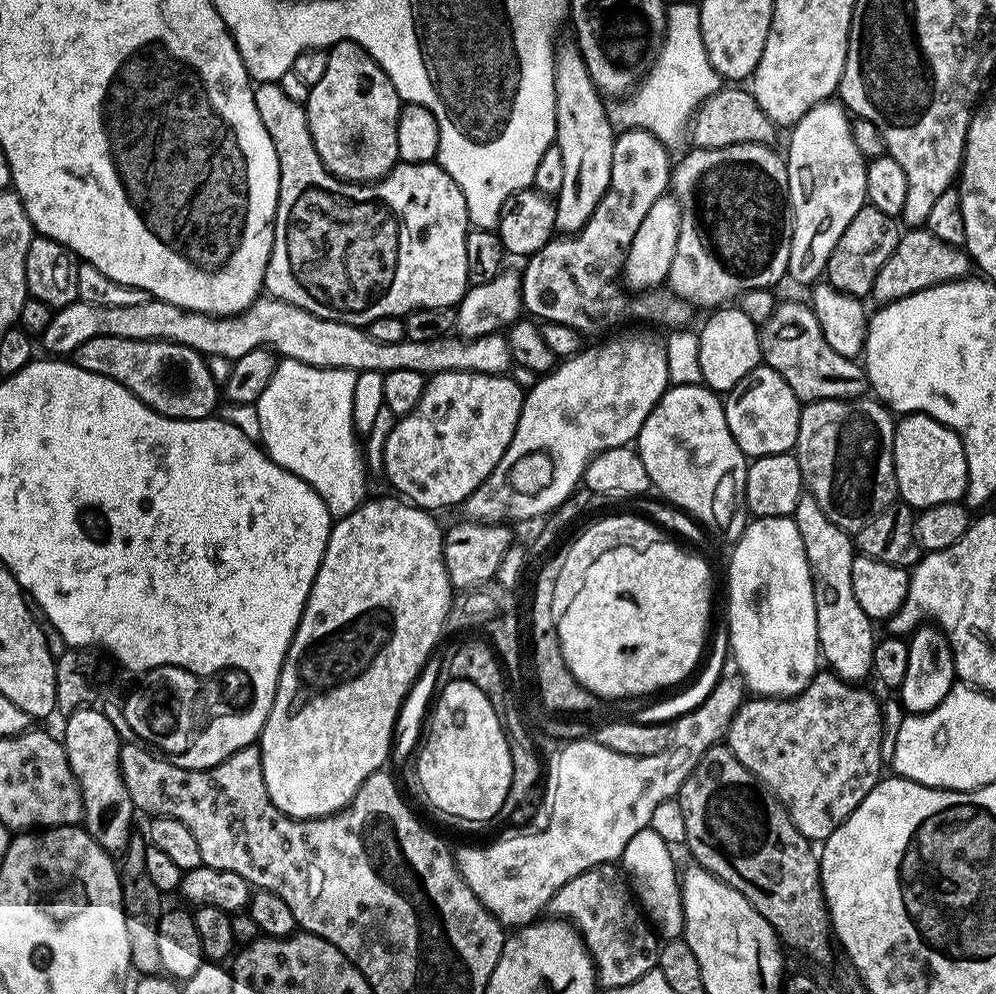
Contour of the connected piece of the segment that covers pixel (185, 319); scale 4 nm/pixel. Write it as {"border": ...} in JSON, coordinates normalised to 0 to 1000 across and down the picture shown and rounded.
{"border":[[[150,300],[147,304],[139,304],[139,308],[98,308],[79,301],[70,308],[53,313],[50,328],[46,328],[42,345],[44,345],[45,352],[48,353],[45,355],[56,360],[64,360],[69,356],[75,356],[78,348],[82,348],[82,344],[90,344],[90,340],[98,340],[99,338],[131,340],[132,342],[170,342],[176,346],[191,348],[196,354],[200,354],[209,360],[226,358],[226,363],[229,364],[238,362],[243,356],[251,356],[251,352],[271,350],[286,362],[307,364],[311,368],[319,368],[320,370],[351,372],[358,376],[363,374],[387,375],[392,372],[420,372],[427,376],[483,374],[493,378],[504,378],[515,369],[510,340],[506,336],[482,338],[478,342],[447,340],[436,344],[412,344],[408,341],[404,344],[376,344],[376,340],[371,340],[371,336],[364,329],[339,324],[338,322],[319,320],[299,308],[272,300],[258,300],[246,314],[240,314],[238,318],[222,319],[208,318],[202,314],[189,314],[187,311],[175,308],[171,304],[156,300]]]}

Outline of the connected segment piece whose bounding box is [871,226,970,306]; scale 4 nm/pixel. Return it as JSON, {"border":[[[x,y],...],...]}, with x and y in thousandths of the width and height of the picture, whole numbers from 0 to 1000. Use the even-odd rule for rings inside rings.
{"border":[[[925,227],[909,232],[904,238],[902,247],[898,247],[898,256],[890,260],[890,268],[882,272],[882,280],[878,280],[874,301],[887,308],[894,304],[902,304],[922,292],[937,290],[943,286],[952,286],[956,282],[966,282],[973,277],[974,259],[967,248],[946,243],[931,228]]]}

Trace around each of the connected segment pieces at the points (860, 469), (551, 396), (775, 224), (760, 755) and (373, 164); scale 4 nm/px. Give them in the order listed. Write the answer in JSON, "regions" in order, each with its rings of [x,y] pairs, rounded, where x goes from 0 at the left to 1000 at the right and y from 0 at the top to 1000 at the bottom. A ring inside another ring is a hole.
{"regions":[[[[879,400],[857,402],[812,402],[804,409],[801,425],[801,441],[797,458],[810,498],[825,509],[825,517],[845,534],[858,537],[890,513],[901,502],[900,474],[898,473],[898,419]]],[[[627,334],[607,346],[587,349],[582,357],[559,365],[553,374],[539,381],[536,389],[527,393],[516,441],[512,441],[512,449],[500,469],[496,469],[493,477],[466,504],[464,514],[470,518],[467,520],[484,527],[518,529],[521,523],[541,524],[549,519],[583,490],[590,466],[600,456],[638,444],[653,412],[657,412],[672,389],[667,342],[651,334]]],[[[738,145],[728,149],[696,148],[695,153],[689,154],[684,161],[678,162],[673,182],[673,193],[679,198],[679,204],[683,207],[683,234],[681,235],[681,247],[677,252],[677,262],[673,264],[669,283],[675,297],[683,302],[690,302],[700,311],[718,312],[738,303],[744,294],[751,294],[755,290],[775,290],[783,281],[786,283],[790,279],[793,243],[795,242],[795,222],[791,208],[791,167],[788,158],[784,154],[782,157],[778,153],[779,151],[778,148],[769,145]]],[[[823,674],[816,680],[815,685],[811,687],[809,694],[805,694],[800,700],[790,702],[748,703],[733,726],[731,739],[729,741],[729,751],[737,759],[737,763],[741,763],[741,767],[745,767],[745,771],[749,771],[749,775],[756,777],[756,779],[781,802],[784,809],[786,809],[787,813],[793,819],[797,831],[801,831],[801,835],[811,846],[826,847],[833,843],[833,839],[837,839],[837,835],[841,835],[841,831],[845,831],[845,827],[849,822],[865,807],[865,803],[869,803],[869,799],[873,799],[873,795],[878,795],[878,791],[884,788],[886,784],[884,775],[886,775],[887,770],[887,738],[888,717],[886,715],[885,705],[880,705],[879,702],[867,693],[867,690],[860,690],[858,687],[846,684],[846,682],[840,680],[839,677],[834,674]]],[[[354,40],[328,49],[327,75],[309,90],[309,126],[327,171],[340,181],[372,185],[397,169],[400,155],[400,119],[404,102],[380,62]]]]}

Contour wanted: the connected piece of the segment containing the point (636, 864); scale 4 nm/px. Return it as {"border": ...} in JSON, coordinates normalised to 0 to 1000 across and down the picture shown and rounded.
{"border":[[[653,832],[641,835],[624,862],[624,873],[633,886],[637,898],[648,923],[664,943],[679,944],[687,937],[687,912],[683,902],[683,881],[679,869],[675,866],[676,854]]]}

